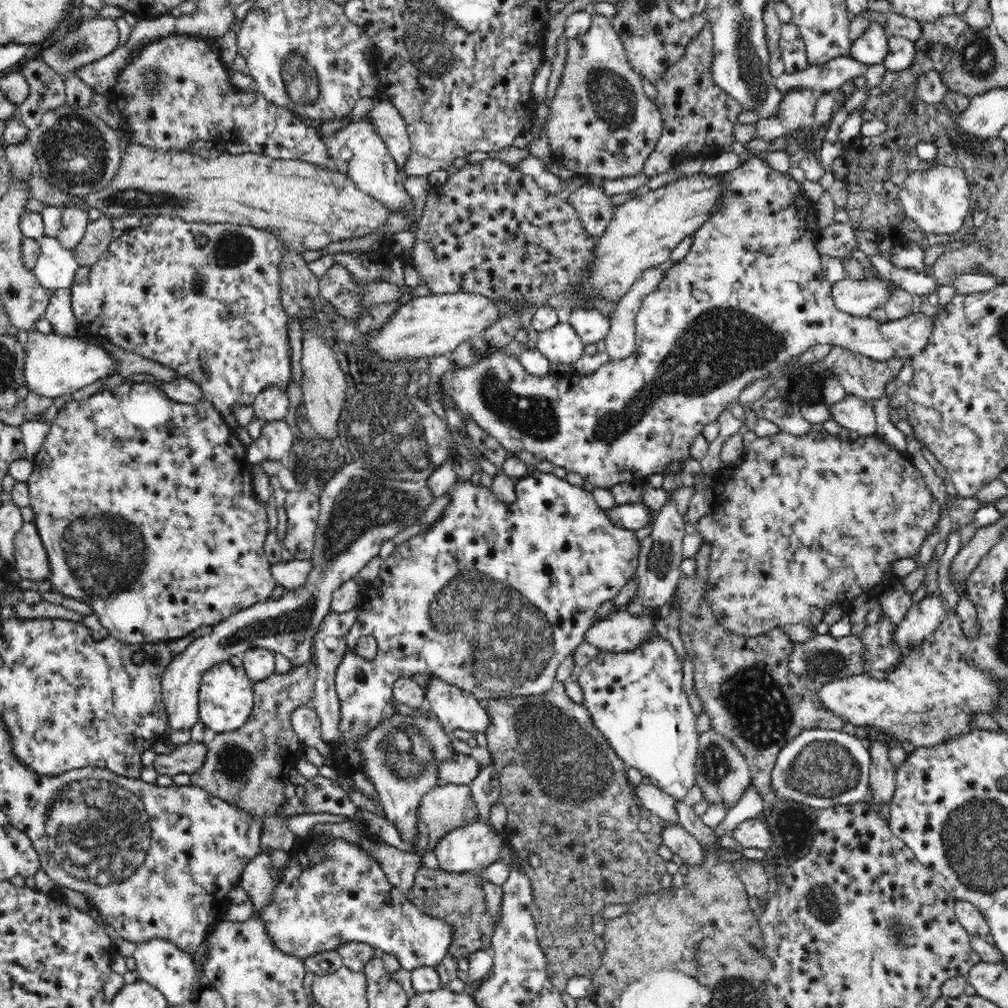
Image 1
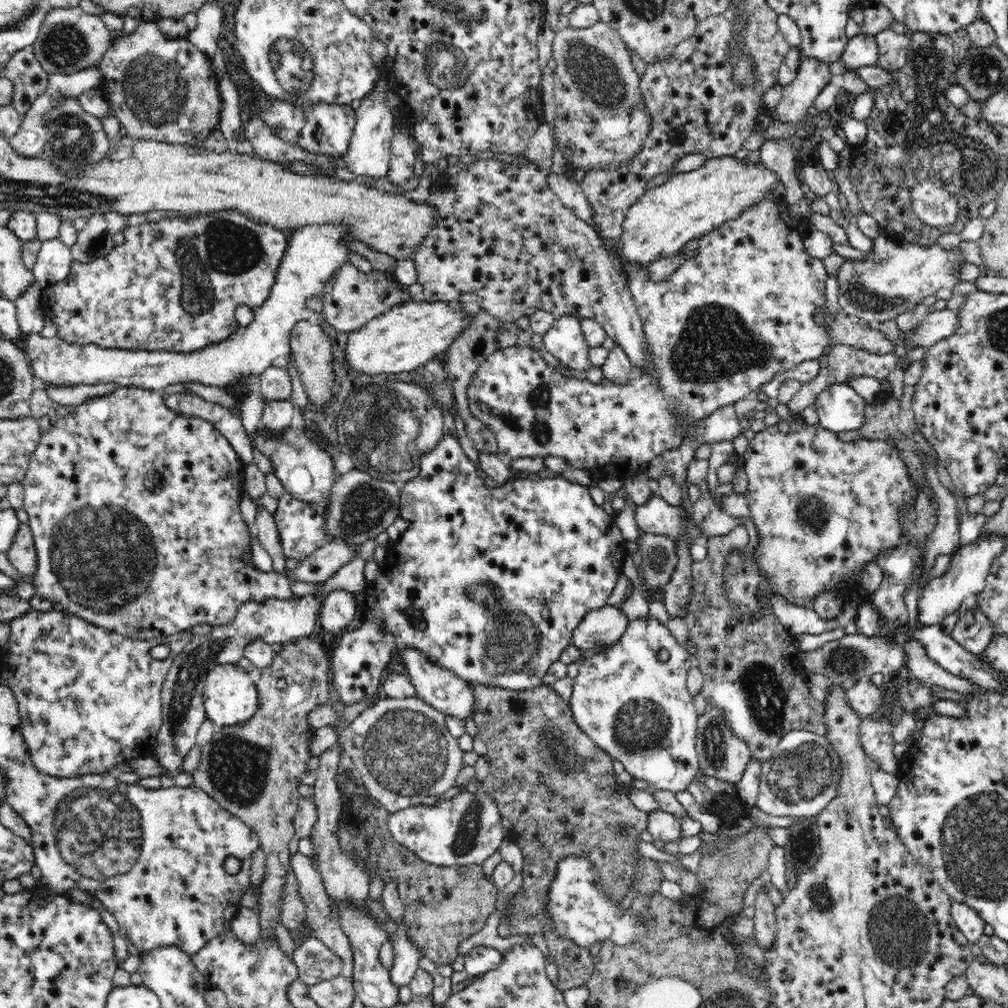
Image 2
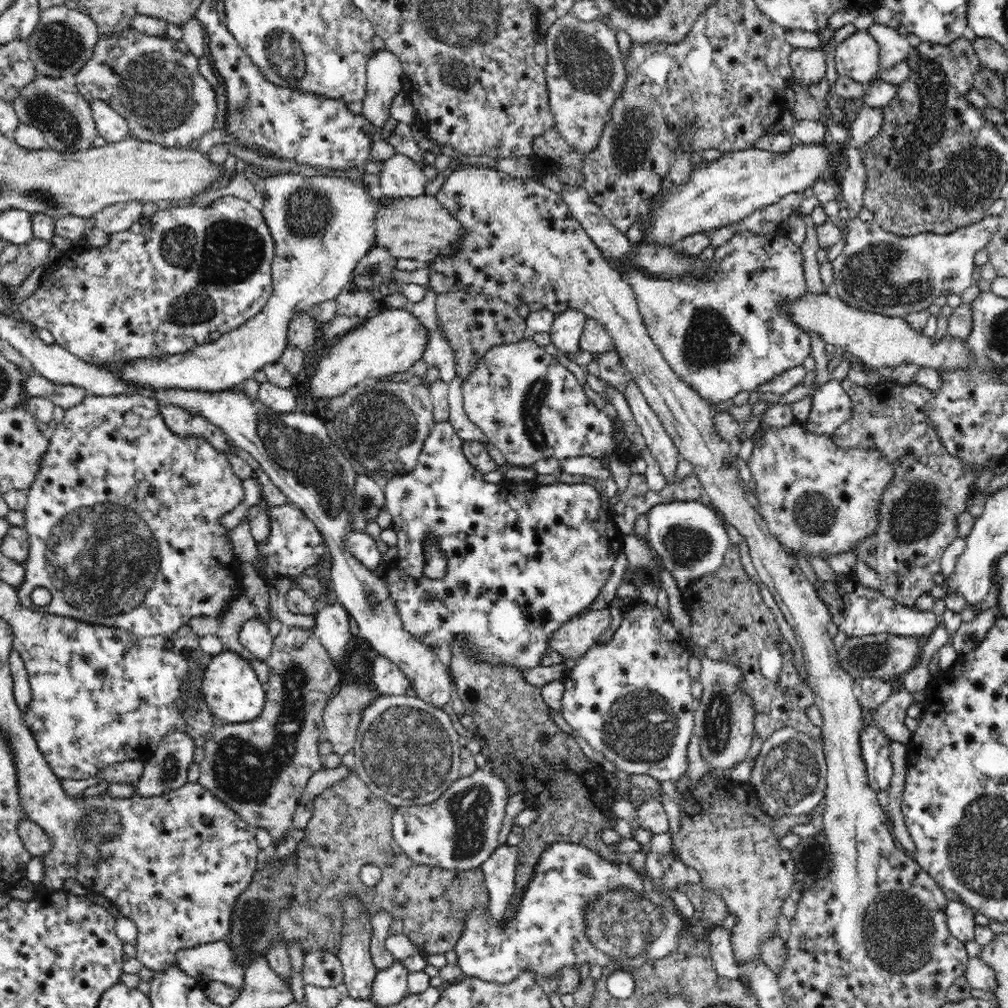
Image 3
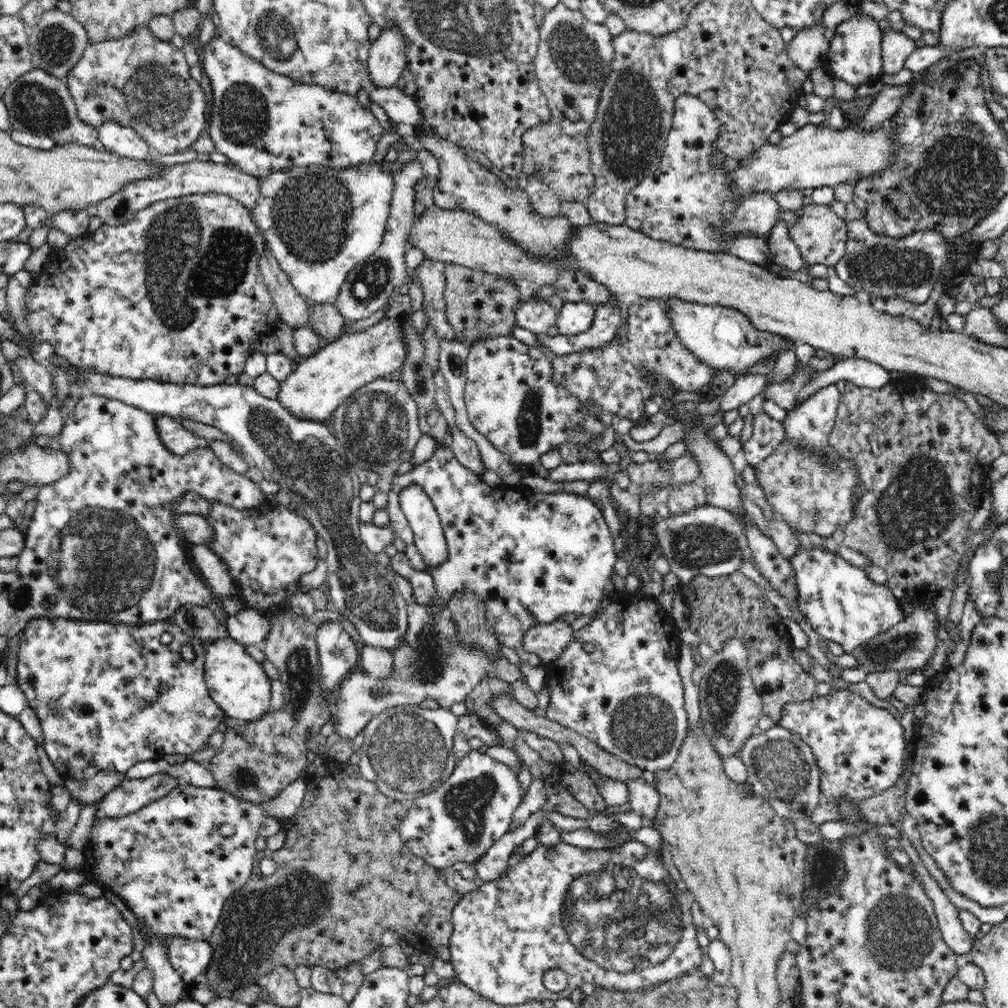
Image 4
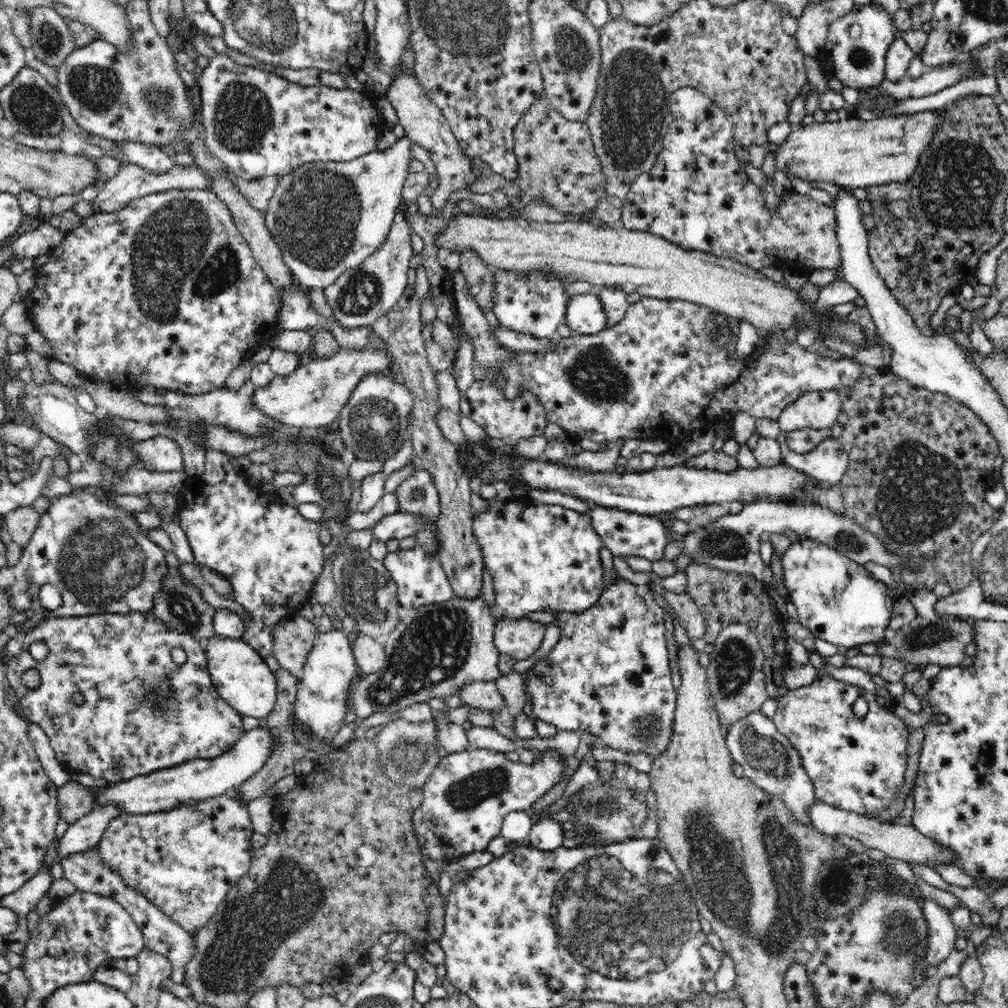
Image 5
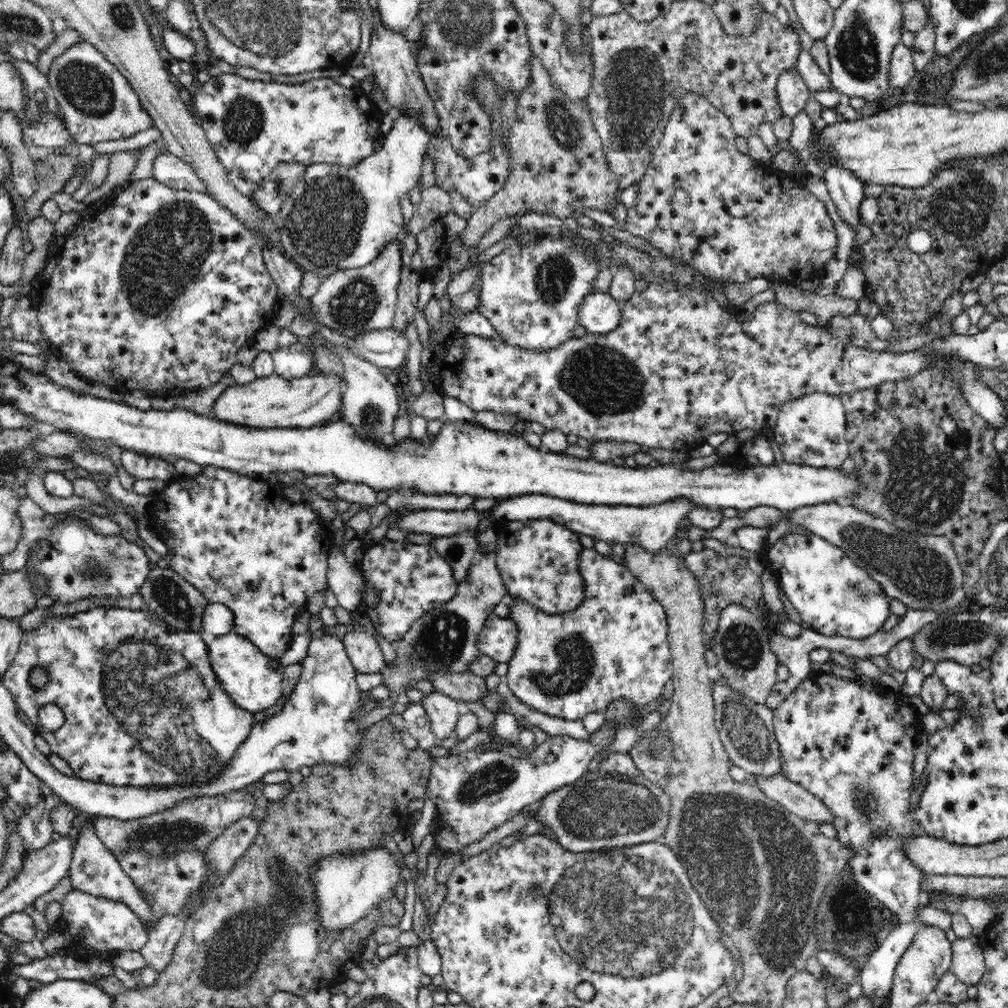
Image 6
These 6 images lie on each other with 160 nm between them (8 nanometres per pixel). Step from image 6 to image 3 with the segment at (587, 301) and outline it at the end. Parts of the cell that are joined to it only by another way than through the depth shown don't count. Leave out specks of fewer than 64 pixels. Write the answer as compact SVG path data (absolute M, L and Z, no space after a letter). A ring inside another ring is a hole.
M576 309L556 313L552 328L549 330L551 344L565 354L580 351L580 335L584 330L586 319L584 313Z

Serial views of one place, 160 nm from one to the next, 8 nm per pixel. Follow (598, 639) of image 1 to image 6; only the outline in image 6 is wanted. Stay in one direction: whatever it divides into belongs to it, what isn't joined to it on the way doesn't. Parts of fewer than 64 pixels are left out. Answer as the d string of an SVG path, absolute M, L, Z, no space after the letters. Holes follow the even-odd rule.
M492 612L478 636L478 647L484 656L490 656L496 663L508 662L518 650L519 638L518 623Z

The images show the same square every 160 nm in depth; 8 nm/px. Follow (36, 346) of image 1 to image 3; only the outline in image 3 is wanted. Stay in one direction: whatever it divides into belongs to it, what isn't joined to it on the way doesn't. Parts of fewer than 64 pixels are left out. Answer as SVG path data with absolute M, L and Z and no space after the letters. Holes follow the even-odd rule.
M254 165L246 166L251 182L260 186L266 193L259 200L262 215L271 228L275 240L275 256L271 264L273 294L268 302L242 326L222 334L215 342L196 346L192 351L183 354L166 355L163 358L136 358L122 362L102 364L101 370L107 370L119 380L133 388L148 389L184 389L220 393L232 390L241 382L253 378L253 373L262 370L266 365L280 361L284 350L288 348L287 330L294 316L308 313L313 305L332 300L342 293L344 286L353 278L353 270L367 253L374 247L374 212L368 186L375 182L366 178L365 182L349 177L334 175L302 176L302 174L263 174Z

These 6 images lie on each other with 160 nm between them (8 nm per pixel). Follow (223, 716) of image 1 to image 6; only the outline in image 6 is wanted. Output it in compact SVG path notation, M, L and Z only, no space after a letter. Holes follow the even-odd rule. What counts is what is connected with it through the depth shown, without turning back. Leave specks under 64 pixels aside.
M236 632L222 636L205 634L203 639L208 645L209 661L217 680L240 709L253 714L260 713L274 706L283 696L284 666L279 659L265 656L252 641Z

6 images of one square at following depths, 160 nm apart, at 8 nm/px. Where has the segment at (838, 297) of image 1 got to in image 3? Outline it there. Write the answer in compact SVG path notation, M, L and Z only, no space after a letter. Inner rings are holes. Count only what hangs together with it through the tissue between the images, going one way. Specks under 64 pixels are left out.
M853 214L853 217L845 222L844 250L832 263L840 300L864 312L886 317L903 317L905 314L926 309L939 296L954 294L961 297L974 283L972 274L974 274L975 253L987 246L992 234L998 228L998 218L998 215L986 215L983 220L947 235L920 233L908 237L885 232L872 221L865 222Z

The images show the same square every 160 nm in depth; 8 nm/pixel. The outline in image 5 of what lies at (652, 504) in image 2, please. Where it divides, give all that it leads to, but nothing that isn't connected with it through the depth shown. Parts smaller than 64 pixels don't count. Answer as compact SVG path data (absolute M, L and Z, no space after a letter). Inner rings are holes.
M780 500L745 503L737 514L729 512L706 526L693 525L691 533L680 536L685 542L682 553L689 554L692 561L710 565L719 571L752 575L764 584L772 585L774 575L760 557L760 534L780 534L784 530L793 530L800 537L823 542L862 566L868 562L876 562L890 568L894 563L901 563L897 556L885 550L884 545L872 533L853 524L848 515L837 514L828 506L789 505Z

